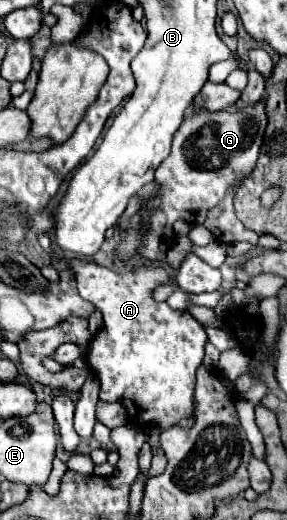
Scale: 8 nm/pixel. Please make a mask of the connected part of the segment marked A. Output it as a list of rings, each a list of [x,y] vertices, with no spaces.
[[[78,258],[66,262],[74,270],[80,296],[104,314],[104,326],[86,354],[86,362],[100,380],[100,400],[120,402],[138,426],[152,424],[164,430],[172,424],[192,424],[196,370],[202,364],[208,336],[186,310],[172,310],[166,302],[152,300],[152,288],[168,280],[166,272],[160,272],[164,268],[136,264],[128,274],[118,274],[96,262]]]

